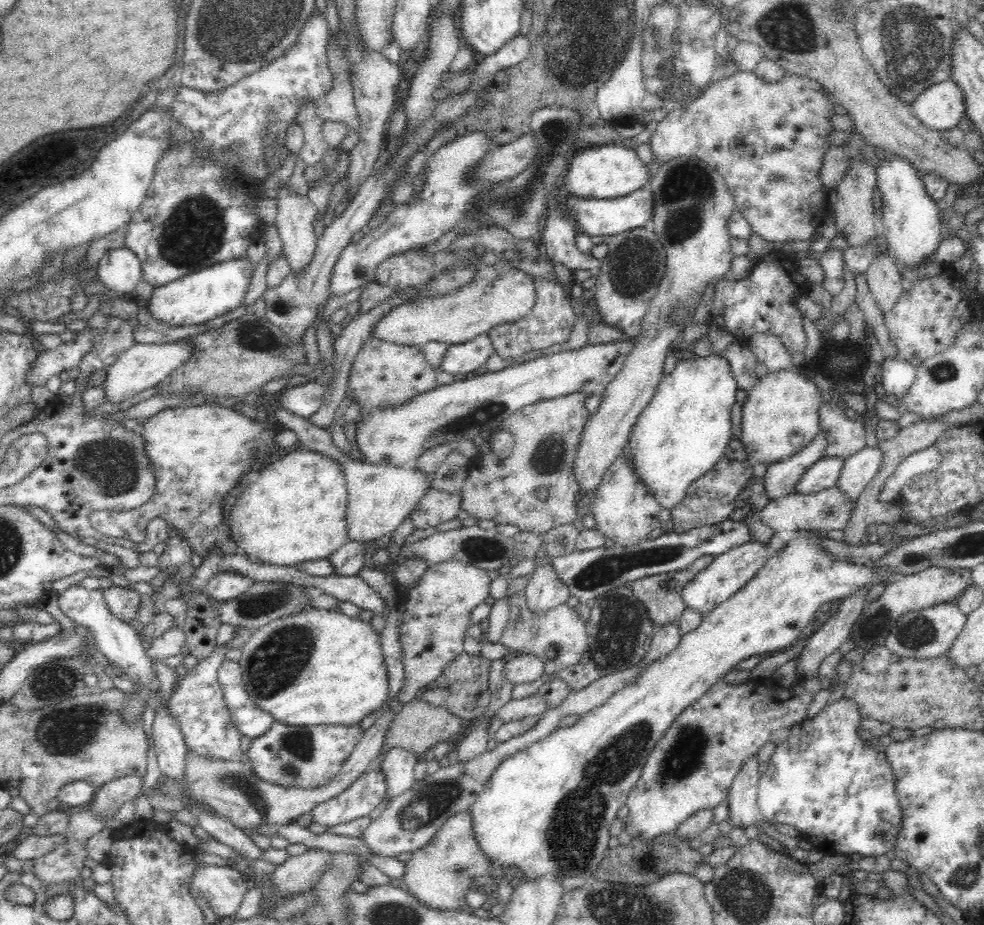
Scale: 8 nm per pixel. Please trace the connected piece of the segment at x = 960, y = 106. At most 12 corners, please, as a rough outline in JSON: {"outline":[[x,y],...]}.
{"outline":[[951,79],[931,85],[910,107],[920,123],[939,132],[965,112]]}

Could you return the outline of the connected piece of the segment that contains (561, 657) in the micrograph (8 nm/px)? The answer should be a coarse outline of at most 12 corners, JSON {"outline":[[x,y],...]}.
{"outline":[[509,597],[500,643],[556,676],[587,649],[586,623],[559,604],[536,615]]}

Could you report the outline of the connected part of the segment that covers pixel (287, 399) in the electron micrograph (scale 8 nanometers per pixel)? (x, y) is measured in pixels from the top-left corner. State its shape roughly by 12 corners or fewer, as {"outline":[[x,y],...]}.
{"outline":[[318,380],[286,390],[276,404],[306,419],[322,404]]}

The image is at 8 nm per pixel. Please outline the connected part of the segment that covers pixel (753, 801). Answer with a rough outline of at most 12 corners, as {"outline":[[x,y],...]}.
{"outline":[[756,756],[742,765],[726,800],[728,821],[745,830],[763,822]]}

